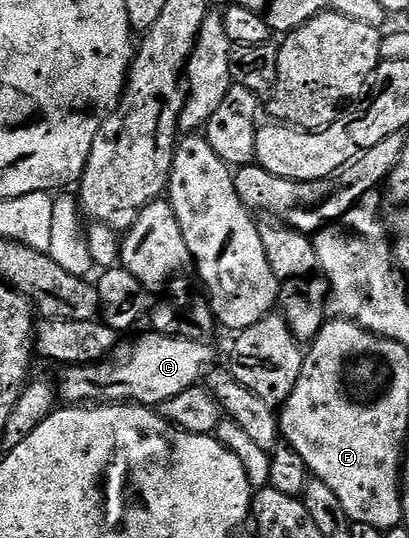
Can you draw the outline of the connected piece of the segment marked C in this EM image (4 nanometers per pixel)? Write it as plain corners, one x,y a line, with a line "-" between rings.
147,332
135,342
123,341
109,358
103,358
101,362
95,362
92,366
69,367
62,383
57,383
56,390
66,404
137,404
143,408
158,408
163,402
172,400
172,396
180,396
180,392
203,381
202,373
214,358
213,348
204,343
192,338
169,338
166,334

